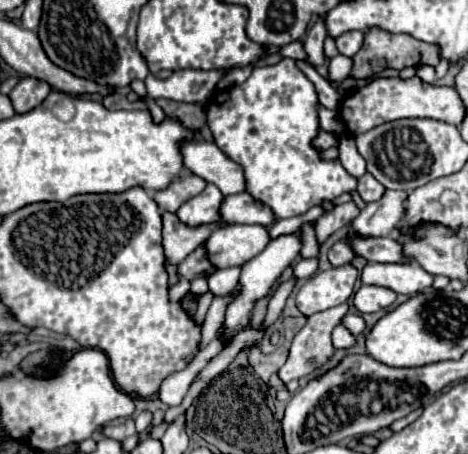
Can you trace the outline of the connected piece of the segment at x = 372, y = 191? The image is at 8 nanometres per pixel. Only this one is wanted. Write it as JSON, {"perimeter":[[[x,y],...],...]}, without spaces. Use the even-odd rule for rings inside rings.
{"perimeter":[[[364,174],[360,180],[358,180],[358,186],[356,186],[356,192],[360,194],[360,198],[368,204],[368,202],[374,202],[378,200],[382,194],[384,194],[384,186],[372,176],[372,174]]]}

